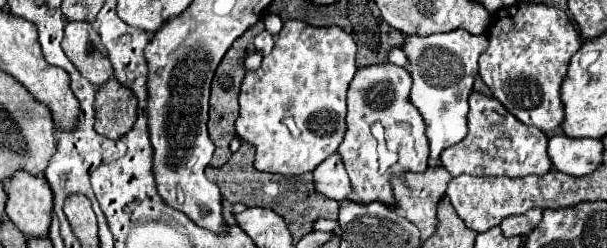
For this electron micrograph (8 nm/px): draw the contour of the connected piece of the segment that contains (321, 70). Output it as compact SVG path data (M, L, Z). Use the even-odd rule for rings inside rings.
M288 20L284 22L278 38L276 38L276 44L274 44L274 50L262 58L262 64L258 66L258 70L254 72L246 72L244 80L242 80L242 88L240 88L240 96L238 96L238 102L240 102L240 116L236 120L236 134L254 144L256 146L256 160L254 160L254 166L260 170L260 172L272 172L272 174L282 174L282 176L300 176L300 174L306 174L306 172L312 172L322 160L326 160L330 154L336 152L336 148L340 146L342 142L342 136L346 132L346 92L348 92L348 86L356 74L356 44L352 40L350 34L346 34L342 28L316 28L316 26L310 26L302 20Z

